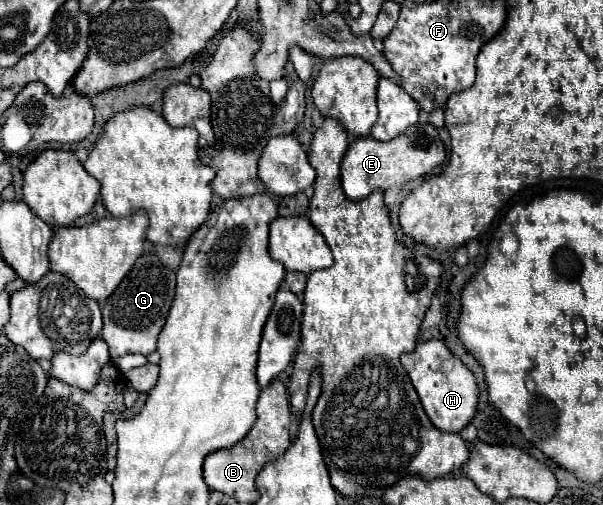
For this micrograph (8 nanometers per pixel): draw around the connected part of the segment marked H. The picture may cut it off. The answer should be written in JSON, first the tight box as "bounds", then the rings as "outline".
{"bounds":[400,339,478,433],"outline":[[[436,339],[418,343],[416,349],[412,353],[404,353],[400,361],[408,371],[408,377],[430,421],[446,433],[458,433],[464,429],[474,417],[478,403],[478,385],[472,371],[458,357],[454,357],[442,341]]]}

